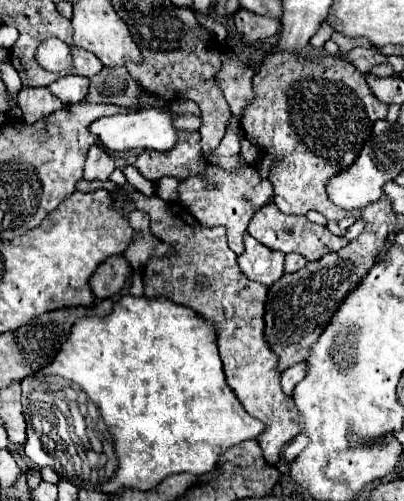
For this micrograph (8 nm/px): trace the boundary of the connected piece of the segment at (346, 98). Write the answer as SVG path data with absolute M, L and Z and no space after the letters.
M276 52L262 62L252 80L252 88L254 100L244 108L240 126L246 138L260 150L260 154L268 154L274 158L268 174L268 180L274 186L274 204L284 214L308 214L310 210L316 210L328 220L342 220L344 216L348 216L348 210L330 202L326 182L354 164L364 142L370 138L374 122L386 120L388 112L388 106L374 98L366 82L366 74L358 72L340 56L298 58L290 52Z

